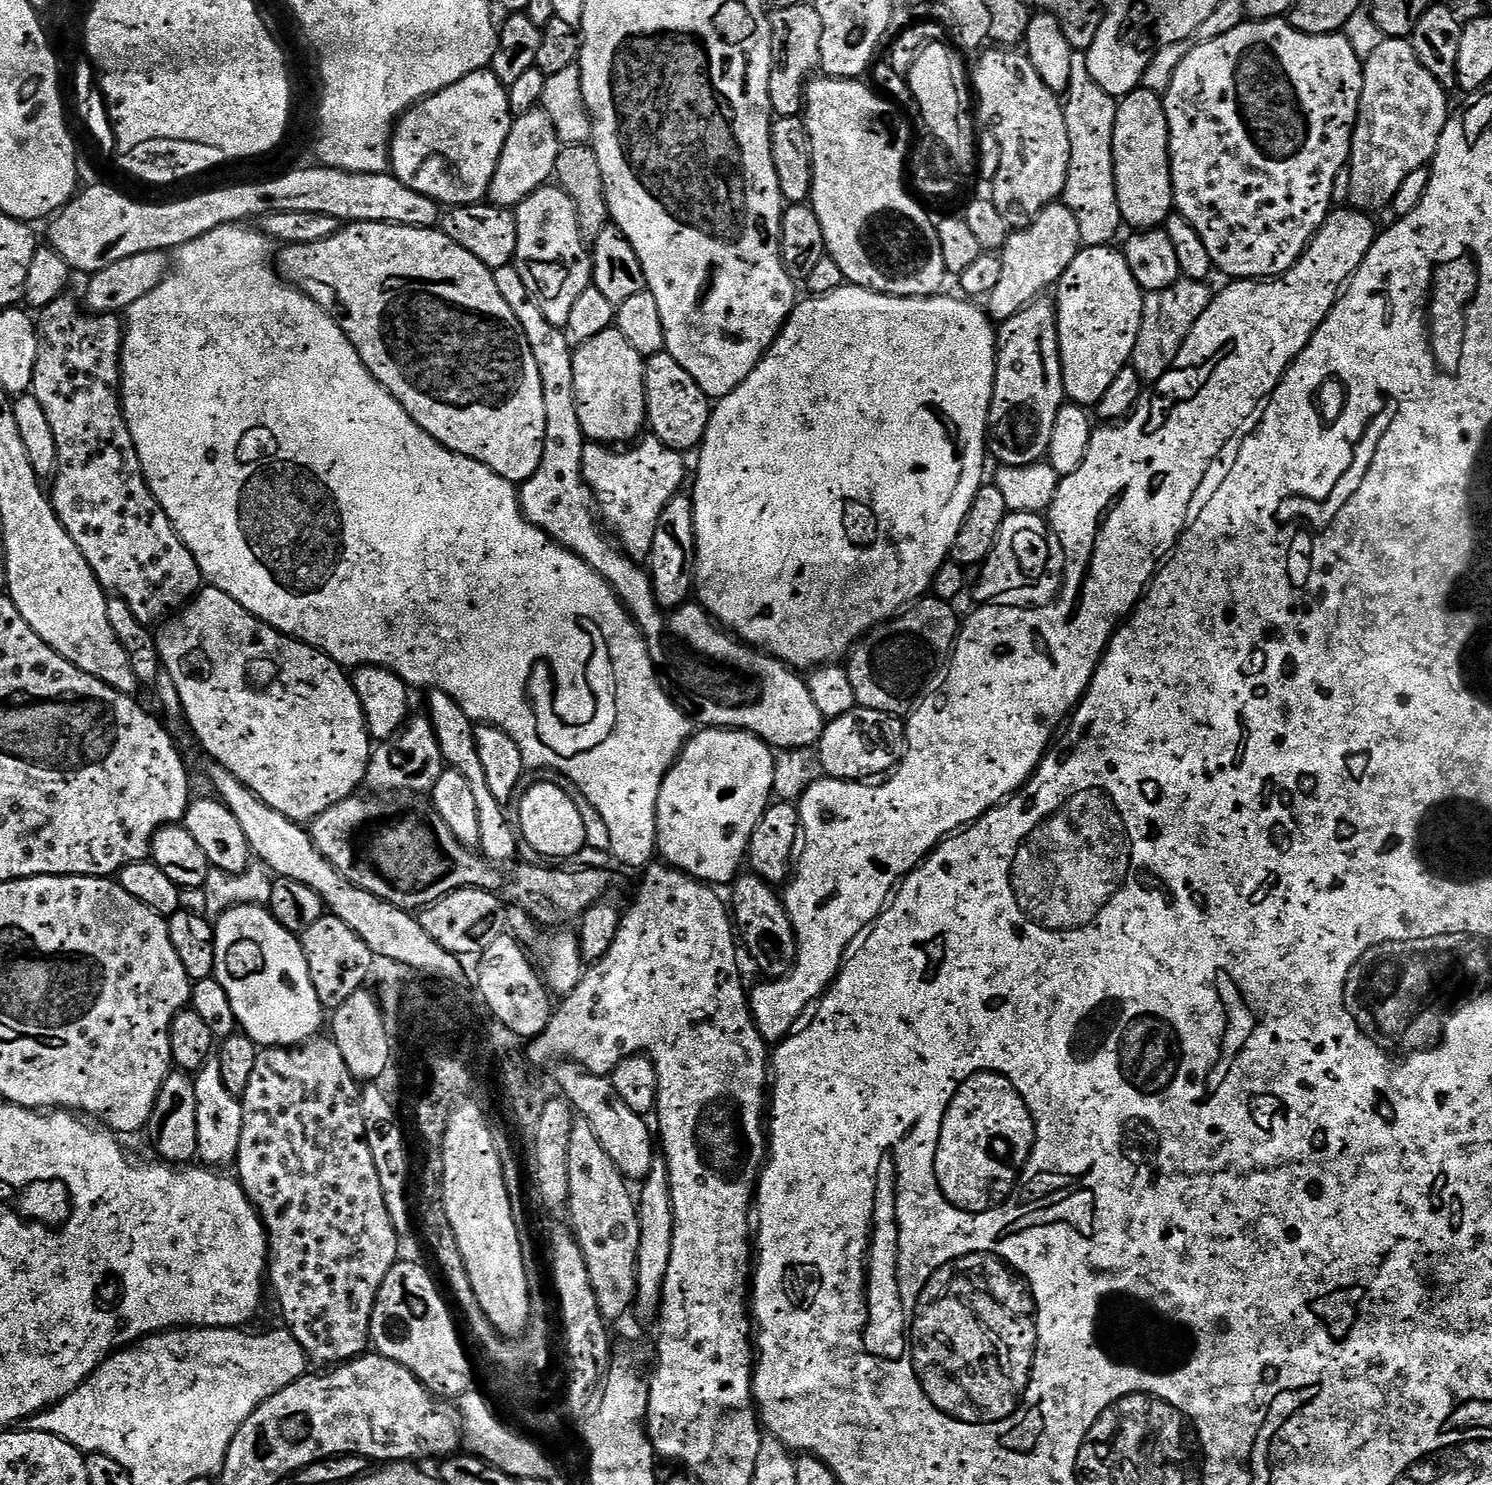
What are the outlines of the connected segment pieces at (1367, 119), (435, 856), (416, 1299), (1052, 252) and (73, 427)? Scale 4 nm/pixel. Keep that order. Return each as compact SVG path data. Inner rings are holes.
M1385 38L1382 46L1378 46L1378 50L1374 50L1374 54L1370 54L1364 60L1364 81L1362 82L1362 119L1359 121L1358 127L1352 136L1352 155L1350 163L1346 168L1346 180L1348 176L1348 200L1347 203L1353 208L1359 208L1362 212L1369 214L1379 213L1381 210L1387 209L1392 203L1392 199L1398 194L1402 184L1406 182L1406 178L1410 178L1410 174L1414 174L1414 170L1419 168L1428 168L1432 160L1436 156L1438 150L1438 142L1442 138L1442 130L1448 125L1450 119L1450 111L1448 112L1448 96L1449 93L1434 78L1434 74L1430 74L1430 70L1426 70L1426 66L1422 64L1418 58L1418 54L1414 50L1411 39L1408 38Z
M415 792L360 795L347 796L310 824L310 835L316 849L354 886L399 908L423 910L451 892L477 886L487 892L496 892L496 884L503 882L504 876L496 872L497 865L493 861L454 838L450 826L442 822L433 808L431 799Z
M404 1258L386 1274L378 1290L368 1334L371 1347L379 1355L406 1366L435 1395L459 1398L473 1391L472 1364L456 1333L452 1312L440 1297L435 1278L422 1265Z
M1062 202L1044 208L1029 228L1015 229L1002 250L1002 274L998 286L986 297L986 311L993 321L1014 318L1022 309L1037 303L1048 287L1059 285L1062 274L1081 250L1078 218Z
M59 296L38 316L40 349L34 366L31 395L42 402L46 422L54 430L59 461L50 484L52 508L62 526L74 538L96 580L107 593L127 600L134 616L143 624L161 623L183 609L202 586L200 567L194 554L174 530L170 518L149 488L128 423L124 421L122 403L122 353L126 328L116 314L93 314L80 308L70 298Z

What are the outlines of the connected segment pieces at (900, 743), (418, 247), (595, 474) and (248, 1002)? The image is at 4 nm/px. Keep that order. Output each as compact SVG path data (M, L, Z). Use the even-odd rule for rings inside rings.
M859 706L825 723L818 751L824 776L833 780L871 781L884 778L904 759L906 724L903 719Z
M348 222L341 227L340 231L330 238L324 238L322 242L310 242L309 244L290 244L279 249L280 264L278 263L278 271L284 277L287 283L297 287L301 292L307 294L312 300L318 302L320 306L326 309L335 320L340 321L340 328L350 338L352 345L358 350L358 354L362 358L362 362L370 370L370 374L374 374L374 378L385 388L385 390L394 399L401 404L406 410L406 414L410 414L412 421L423 430L426 436L429 436L433 442L446 446L449 452L462 454L466 460L477 460L486 466L490 466L490 470L494 470L494 474L498 474L502 478L506 478L514 485L521 485L528 480L538 470L538 466L542 462L542 450L544 449L544 439L546 438L546 402L544 401L544 391L542 390L542 378L538 374L538 362L534 362L534 354L530 350L530 346L524 337L522 326L518 322L518 318L514 318L514 310L510 310L510 306L506 302L506 298L502 298L502 293L498 291L498 282L494 275L493 269L487 268L482 262L478 262L478 258L474 258L474 254L470 254L470 250L466 250L462 246L458 246L458 242L452 240L451 235L447 231L440 232L439 227L434 228L415 228L414 226L406 226L405 224L383 224L382 222Z
M651 434L645 435L627 450L613 450L607 444L595 442L584 445L584 481L590 486L599 515L621 549L637 562L651 557L658 518L662 518L662 510L666 510L672 499L681 495L684 479L687 476L689 479L690 468L688 472L688 464L684 460L687 460L685 453L666 446Z
M242 904L222 913L214 924L216 933L216 971L214 979L226 990L236 1015L236 1023L243 1035L258 1046L282 1048L311 1040L320 1027L326 1024L326 1009L310 982L310 970L306 962L304 945L297 933L283 928L267 907L258 904Z

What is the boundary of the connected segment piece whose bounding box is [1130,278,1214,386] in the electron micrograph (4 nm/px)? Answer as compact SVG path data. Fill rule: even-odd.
M1181 278L1174 286L1166 290L1149 292L1144 297L1144 309L1142 310L1142 326L1138 330L1138 342L1132 351L1130 366L1138 374L1138 378L1144 381L1145 385L1155 386L1159 380L1164 377L1177 363L1178 357L1185 342L1188 341L1188 335L1192 332L1194 322L1206 314L1206 306L1210 306L1214 295L1213 289L1208 289L1209 285L1202 280L1186 280Z

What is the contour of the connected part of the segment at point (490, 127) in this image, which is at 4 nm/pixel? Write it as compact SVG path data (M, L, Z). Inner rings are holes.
M490 70L470 74L462 78L462 82L454 82L454 86L428 96L423 103L409 108L400 117L392 133L391 171L406 186L418 190L418 194L426 194L441 206L479 204L487 197L488 188L492 185L513 119L508 88L503 82Z

